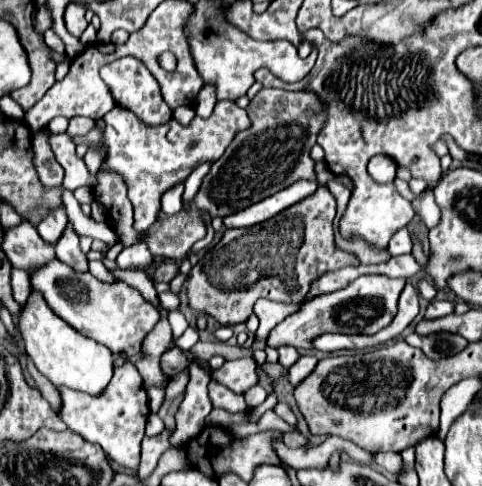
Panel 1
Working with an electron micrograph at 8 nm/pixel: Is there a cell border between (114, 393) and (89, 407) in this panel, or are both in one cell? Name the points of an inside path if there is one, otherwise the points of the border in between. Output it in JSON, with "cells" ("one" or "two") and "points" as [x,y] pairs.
{"cells":"one","points":[[107,411]]}

